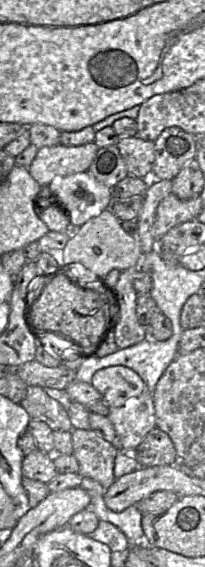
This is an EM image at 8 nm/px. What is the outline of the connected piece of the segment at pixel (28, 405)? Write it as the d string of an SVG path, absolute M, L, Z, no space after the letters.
M28 386L24 399L19 403L32 419L45 422L53 431L72 431L74 428L63 406L50 397L40 386Z

